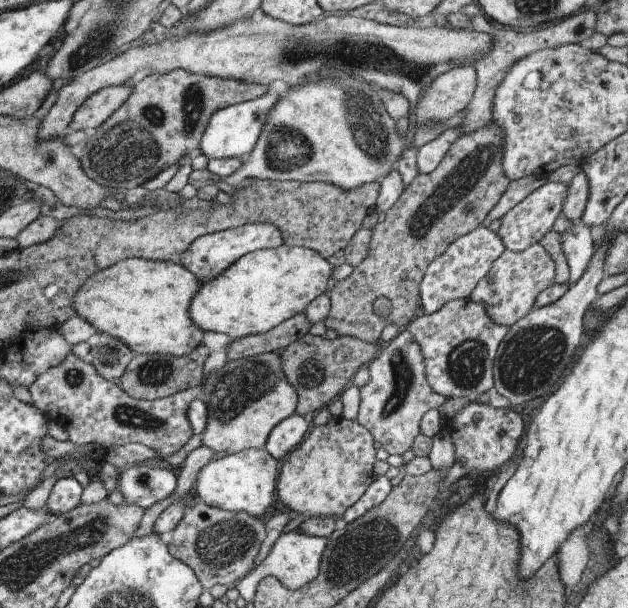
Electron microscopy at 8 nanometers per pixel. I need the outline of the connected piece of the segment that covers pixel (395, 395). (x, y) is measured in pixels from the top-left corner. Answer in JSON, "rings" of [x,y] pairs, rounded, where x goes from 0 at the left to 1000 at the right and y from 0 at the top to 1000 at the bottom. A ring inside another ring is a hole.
{"rings":[[[640,543],[605,582],[584,600],[589,628],[573,640],[573,668],[567,691],[594,717],[599,732],[621,748],[640,750],[656,737],[659,720],[669,714],[669,691],[685,671],[699,671],[710,655],[688,641],[678,628],[678,599],[659,549]]]}

